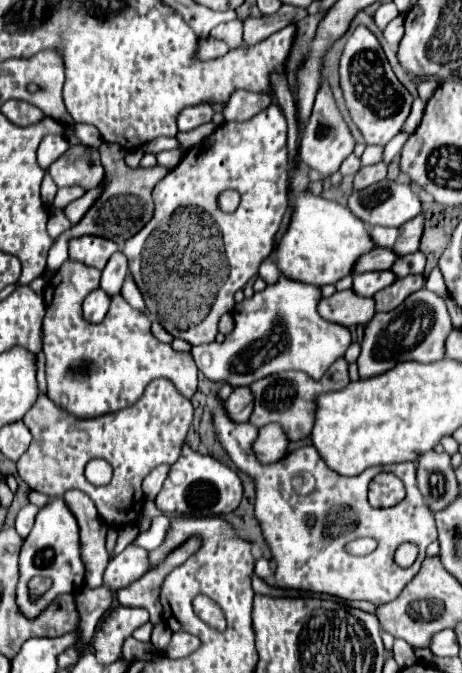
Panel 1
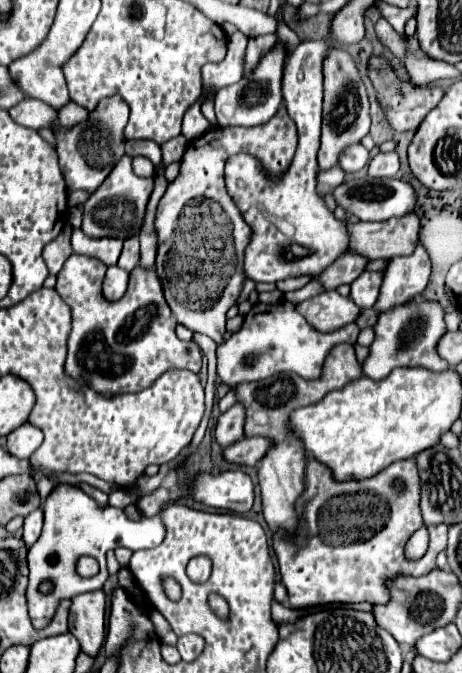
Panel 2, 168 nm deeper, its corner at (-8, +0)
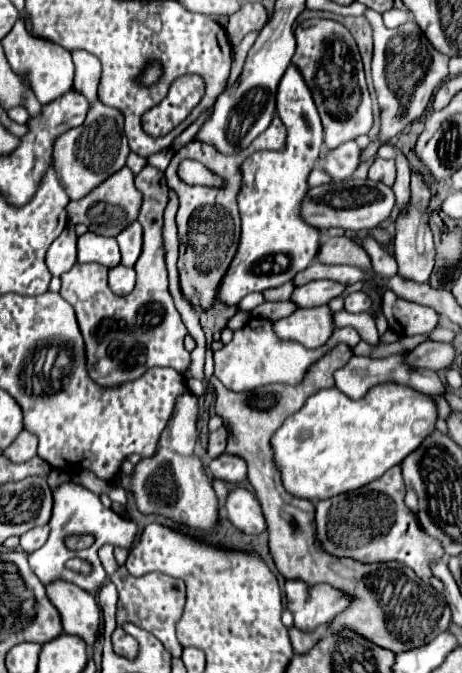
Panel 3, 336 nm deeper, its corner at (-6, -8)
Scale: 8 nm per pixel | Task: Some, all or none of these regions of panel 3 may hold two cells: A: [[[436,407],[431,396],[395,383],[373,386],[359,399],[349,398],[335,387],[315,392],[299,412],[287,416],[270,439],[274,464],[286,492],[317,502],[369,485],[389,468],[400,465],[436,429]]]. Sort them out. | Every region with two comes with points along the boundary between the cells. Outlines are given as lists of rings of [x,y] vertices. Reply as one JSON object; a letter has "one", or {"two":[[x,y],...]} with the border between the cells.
{"A":"one"}

